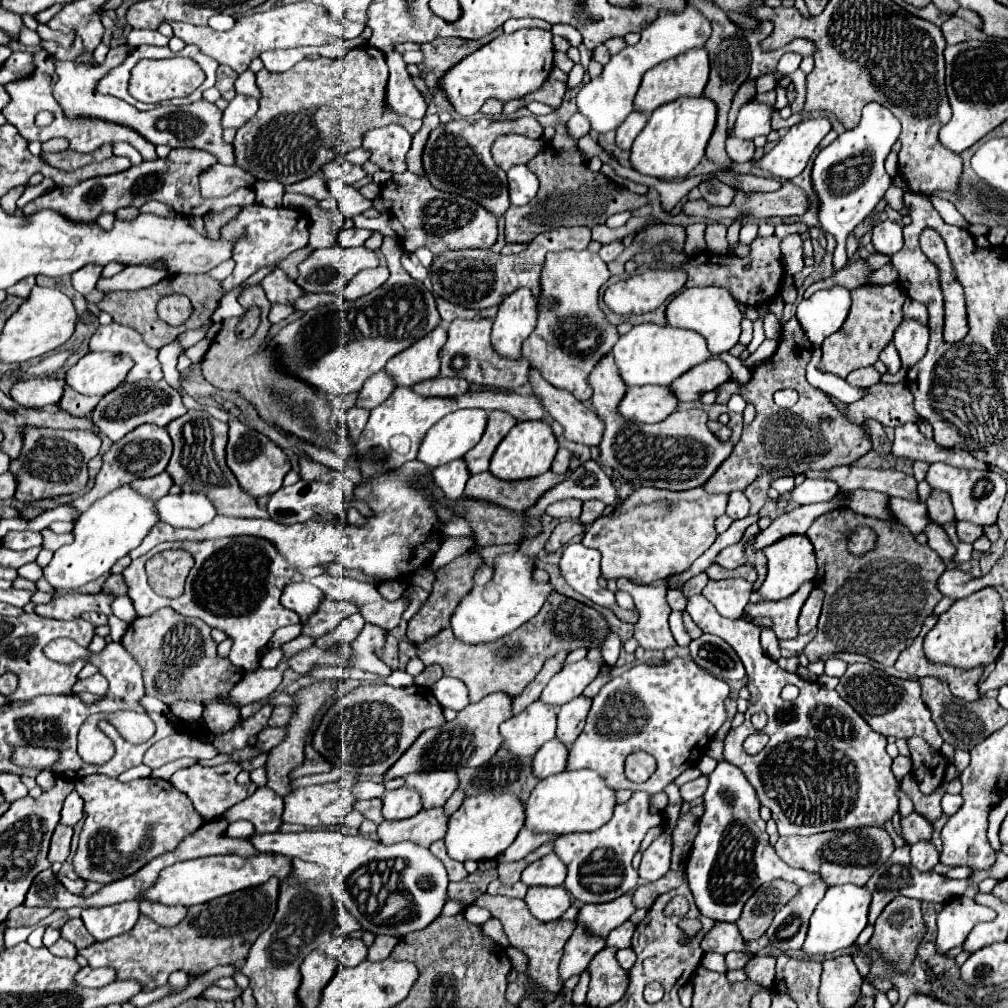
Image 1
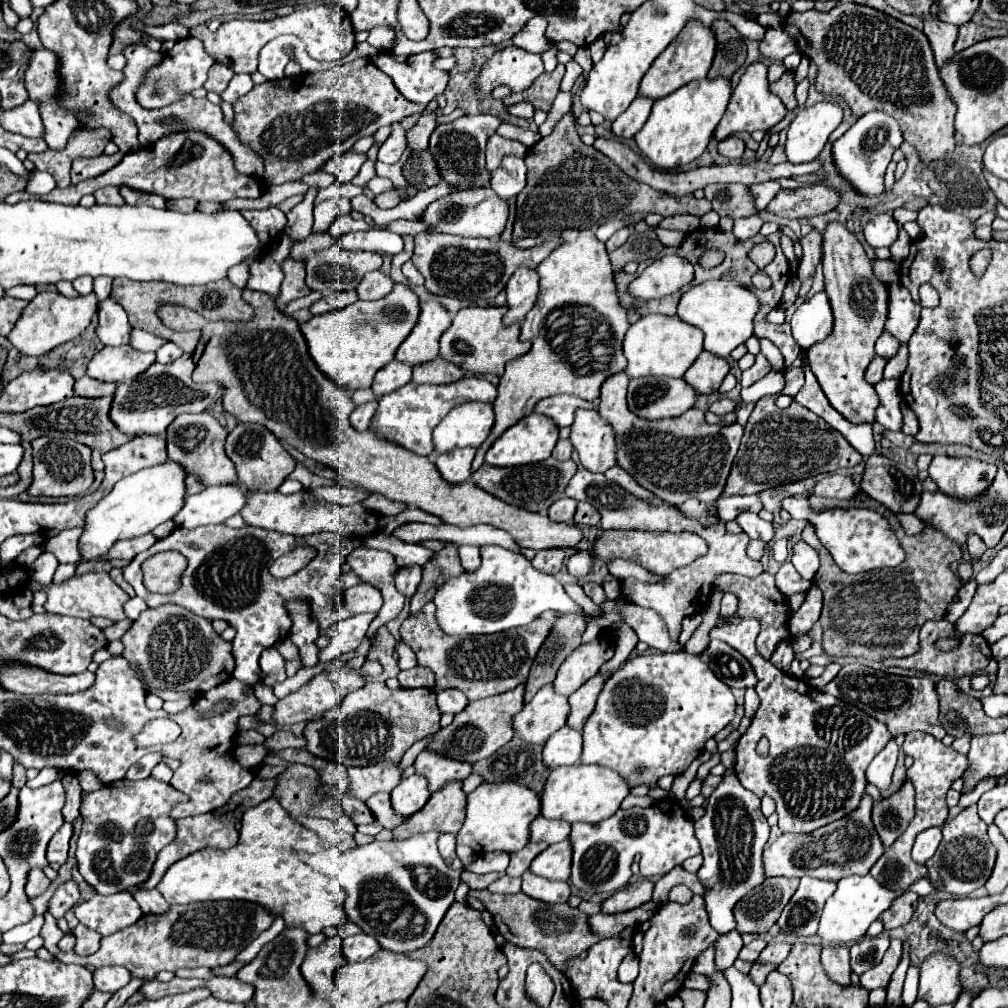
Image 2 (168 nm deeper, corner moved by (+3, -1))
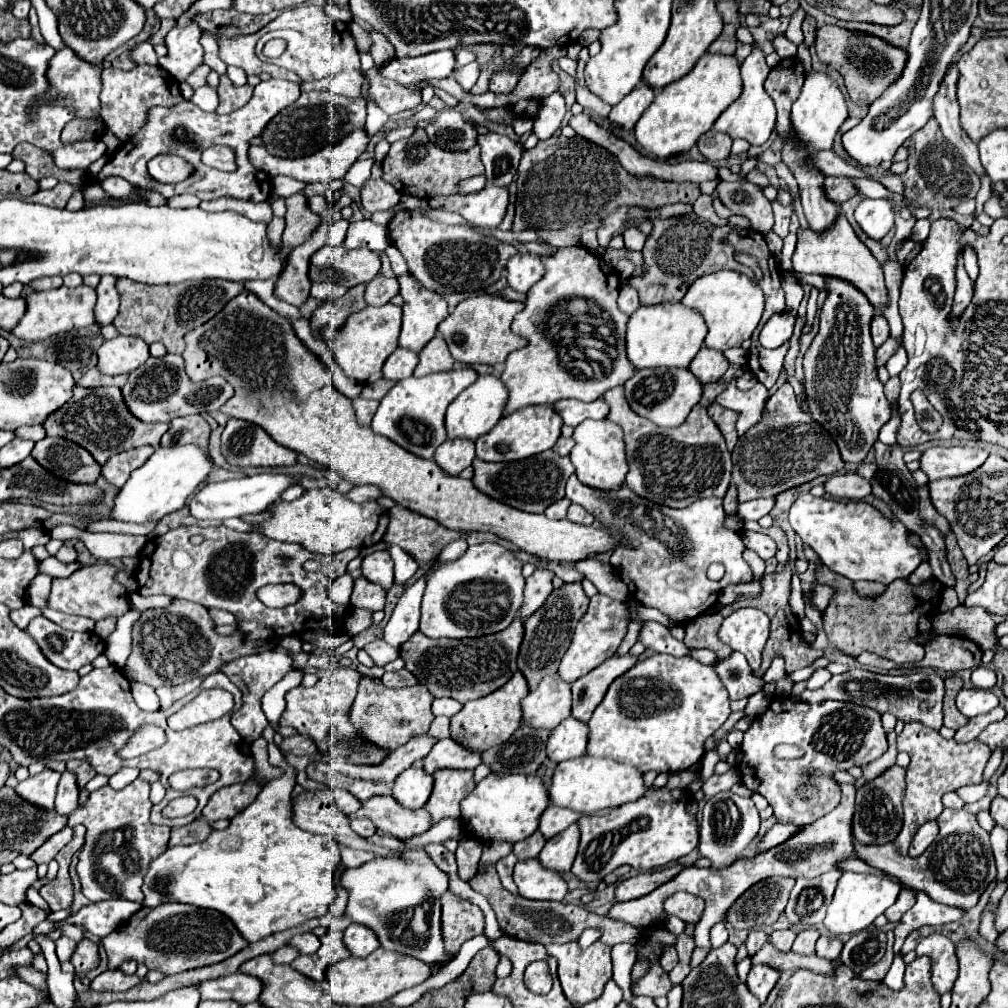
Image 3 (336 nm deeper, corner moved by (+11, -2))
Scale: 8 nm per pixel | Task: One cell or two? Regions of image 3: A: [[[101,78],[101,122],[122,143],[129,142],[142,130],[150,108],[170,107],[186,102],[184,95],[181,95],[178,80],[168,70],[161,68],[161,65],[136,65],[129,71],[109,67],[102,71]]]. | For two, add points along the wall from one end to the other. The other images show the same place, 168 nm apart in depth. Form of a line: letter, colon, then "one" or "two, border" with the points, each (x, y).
A: one

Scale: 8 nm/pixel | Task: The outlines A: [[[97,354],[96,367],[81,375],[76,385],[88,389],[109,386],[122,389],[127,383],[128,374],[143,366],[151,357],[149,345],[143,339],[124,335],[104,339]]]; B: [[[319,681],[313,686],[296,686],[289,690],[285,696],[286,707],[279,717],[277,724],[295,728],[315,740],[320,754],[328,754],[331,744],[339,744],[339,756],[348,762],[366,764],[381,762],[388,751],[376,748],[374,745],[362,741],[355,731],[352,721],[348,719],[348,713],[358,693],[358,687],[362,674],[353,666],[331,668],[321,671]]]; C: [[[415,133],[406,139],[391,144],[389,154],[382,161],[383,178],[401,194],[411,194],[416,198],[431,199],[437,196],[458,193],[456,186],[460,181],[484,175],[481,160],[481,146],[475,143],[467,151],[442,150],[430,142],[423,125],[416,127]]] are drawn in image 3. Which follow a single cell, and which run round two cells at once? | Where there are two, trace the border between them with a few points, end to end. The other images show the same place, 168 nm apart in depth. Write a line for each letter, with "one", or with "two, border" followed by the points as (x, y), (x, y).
A: two, border (96, 366), (101, 373), (106, 375), (123, 373), (127, 375)
B: one
C: one

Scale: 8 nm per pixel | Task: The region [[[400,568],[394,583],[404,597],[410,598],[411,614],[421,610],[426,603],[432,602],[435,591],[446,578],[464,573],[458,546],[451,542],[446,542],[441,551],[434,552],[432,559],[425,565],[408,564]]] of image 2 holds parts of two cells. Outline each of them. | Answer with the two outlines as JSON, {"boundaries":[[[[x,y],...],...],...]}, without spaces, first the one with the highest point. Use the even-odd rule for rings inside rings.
{"boundaries":[[[[446,542],[441,551],[434,552],[432,559],[422,565],[421,581],[413,597],[410,597],[410,613],[416,613],[426,603],[432,602],[438,586],[446,578],[457,577],[460,573],[464,573],[464,568],[459,560],[458,546],[456,543]]],[[[408,564],[400,566],[400,568],[397,576],[394,578],[394,583],[396,583],[397,589],[404,597],[413,597],[421,581],[422,566]]]]}

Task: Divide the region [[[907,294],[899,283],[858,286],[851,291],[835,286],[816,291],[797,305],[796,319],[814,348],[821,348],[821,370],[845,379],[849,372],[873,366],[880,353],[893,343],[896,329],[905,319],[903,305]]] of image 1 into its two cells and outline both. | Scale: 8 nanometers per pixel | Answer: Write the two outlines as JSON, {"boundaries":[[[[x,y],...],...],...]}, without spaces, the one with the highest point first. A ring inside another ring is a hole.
{"boundaries":[[[[866,283],[852,289],[850,295],[851,311],[845,324],[840,330],[828,336],[821,346],[821,370],[832,372],[842,379],[856,369],[873,366],[879,360],[884,348],[893,343],[896,329],[905,319],[903,305],[907,300],[907,294],[899,283],[887,286]]],[[[835,286],[816,291],[797,305],[796,319],[814,348],[821,348],[825,339],[840,330],[851,311],[850,290]]]]}

